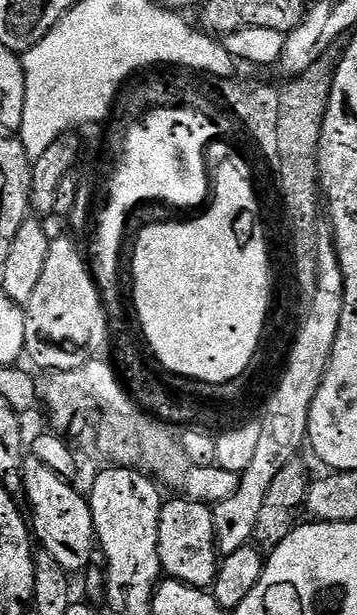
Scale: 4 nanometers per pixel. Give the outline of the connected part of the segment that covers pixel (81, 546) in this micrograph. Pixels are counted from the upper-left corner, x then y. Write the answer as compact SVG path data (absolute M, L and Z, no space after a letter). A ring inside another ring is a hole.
M29 457L25 461L25 490L24 498L29 498L33 506L33 519L31 515L31 530L36 542L64 571L76 573L84 572L90 566L95 553L95 532L93 518L89 508L89 500L73 488L74 484L67 479L61 479L54 471L47 469L38 459ZM85 567L85 568L84 568Z

